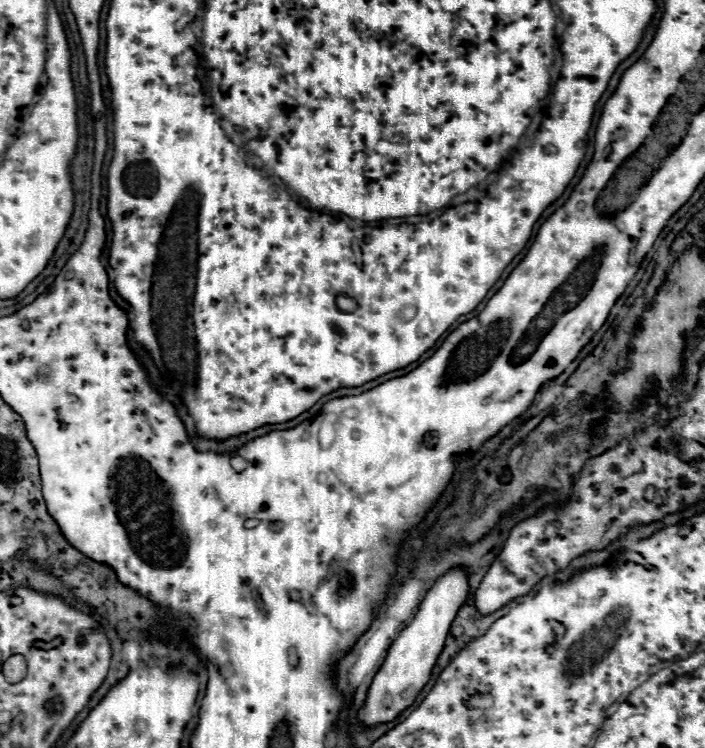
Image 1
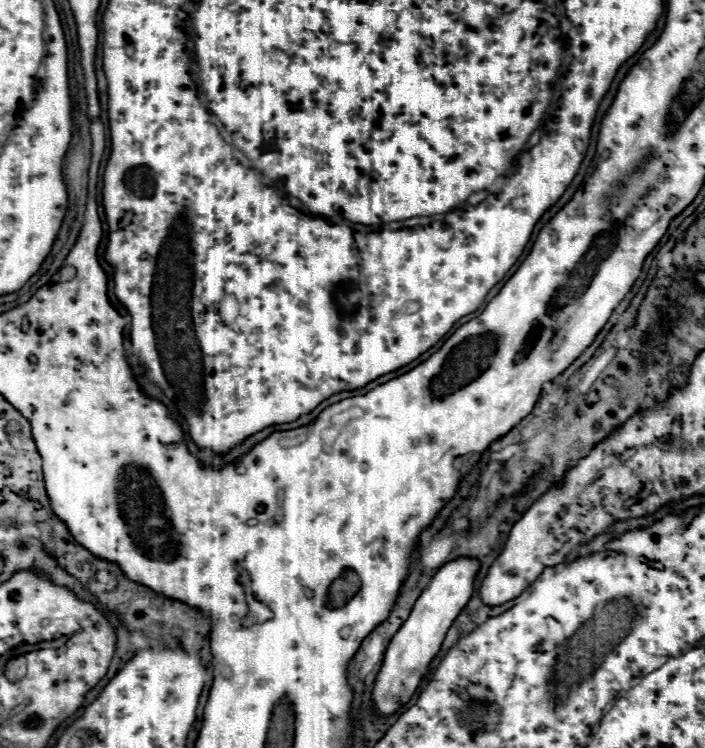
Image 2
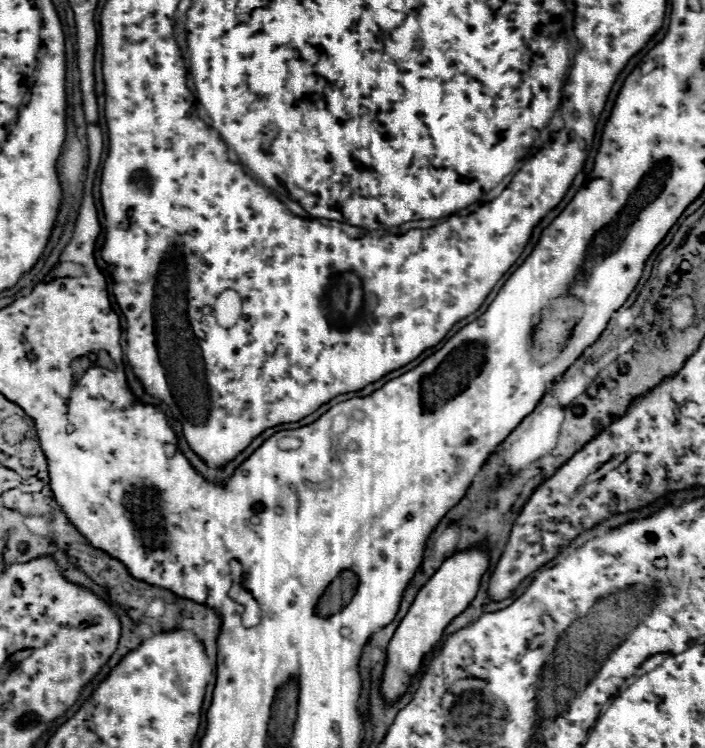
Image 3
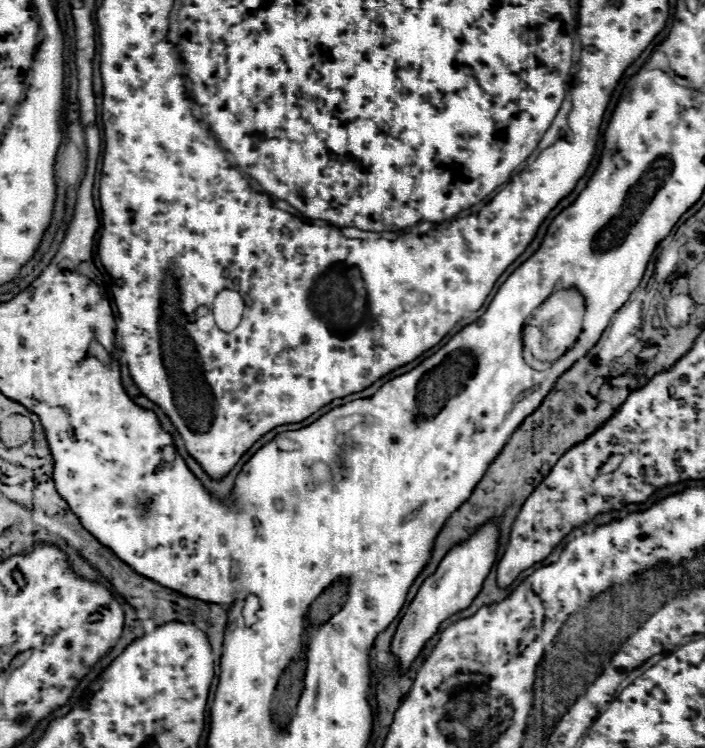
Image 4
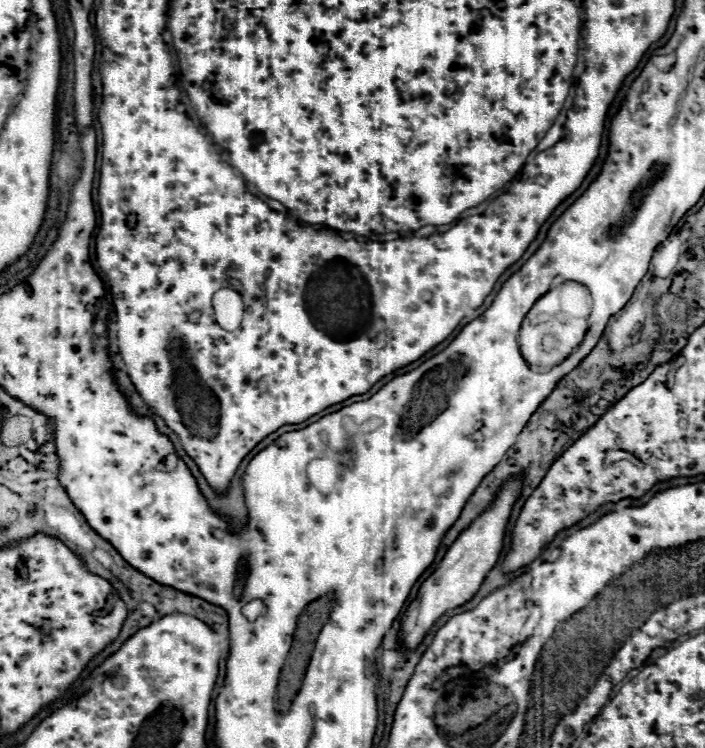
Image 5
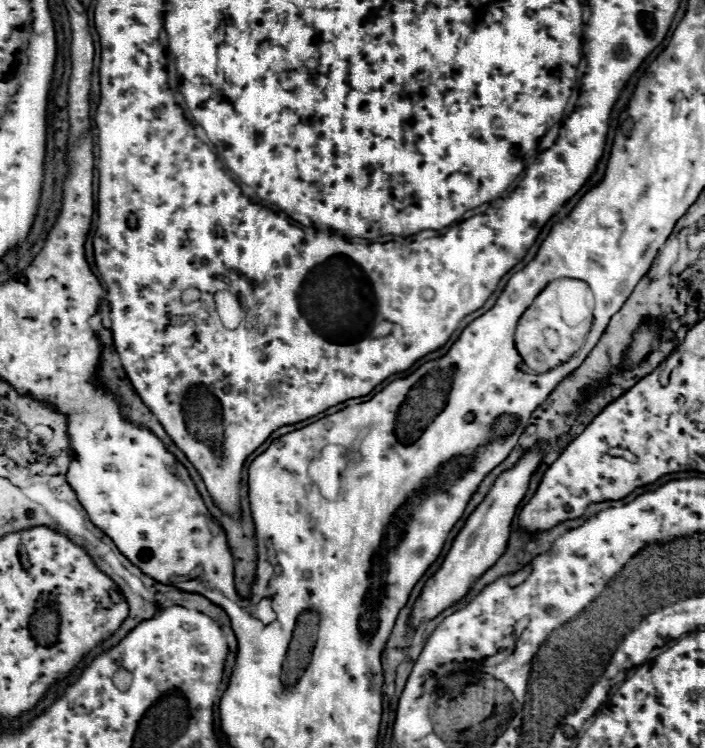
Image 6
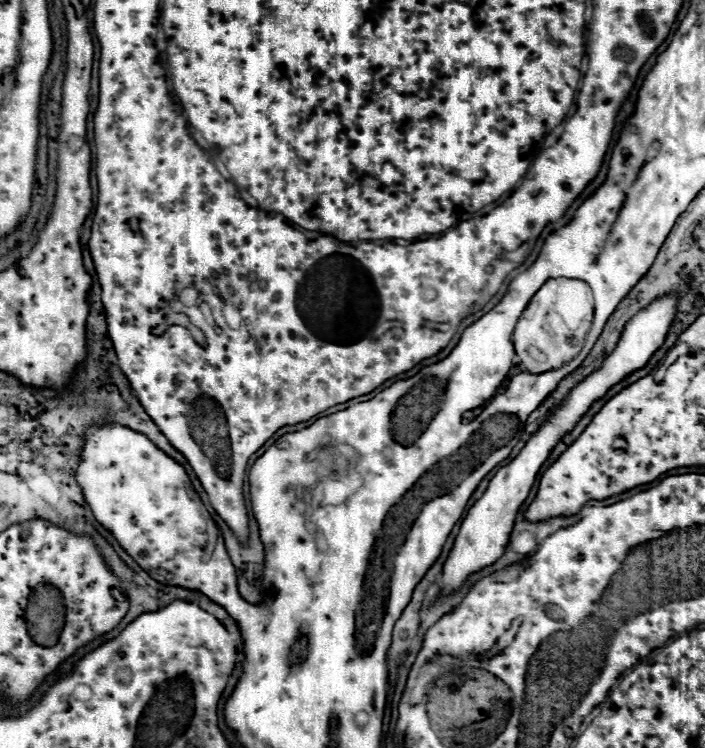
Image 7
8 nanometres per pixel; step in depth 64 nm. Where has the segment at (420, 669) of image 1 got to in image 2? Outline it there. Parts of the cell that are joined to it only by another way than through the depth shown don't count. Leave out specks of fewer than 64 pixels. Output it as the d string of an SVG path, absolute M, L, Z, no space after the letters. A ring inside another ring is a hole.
M476 558L450 560L434 574L430 586L426 590L422 590L410 616L404 620L400 630L392 636L386 656L384 656L382 670L378 672L378 678L376 678L374 690L372 690L374 710L378 714L382 714L382 716L392 714L412 698L418 684L426 676L428 664L438 654L448 628L452 626L456 616L464 610L464 606L472 598L474 578L476 578L478 570L480 570L480 560L476 560Z

